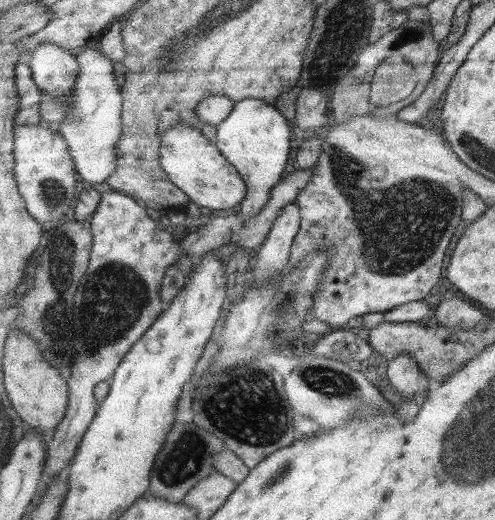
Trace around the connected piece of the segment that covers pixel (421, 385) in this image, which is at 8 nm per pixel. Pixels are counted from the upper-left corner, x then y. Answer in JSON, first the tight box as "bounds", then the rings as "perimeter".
{"bounds":[387,352,430,402],"perimeter":[[[403,352],[389,361],[387,376],[390,384],[404,395],[404,398],[420,398],[421,402],[426,399],[430,390],[429,380],[421,372],[418,363]]]}

